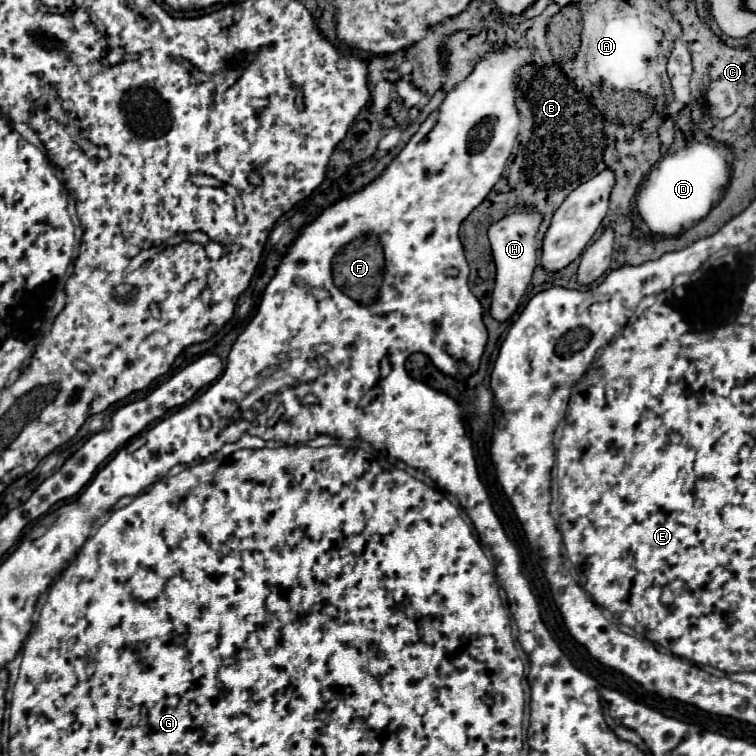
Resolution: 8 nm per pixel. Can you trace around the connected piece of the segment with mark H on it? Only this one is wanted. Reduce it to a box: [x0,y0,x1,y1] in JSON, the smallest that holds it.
[489,209,541,321]

